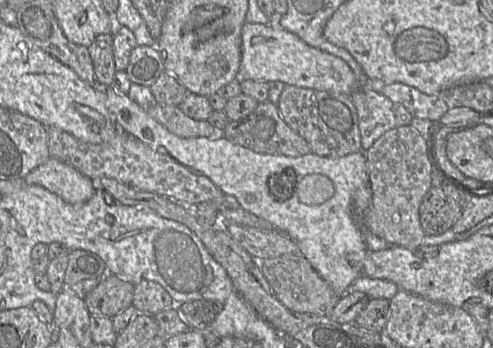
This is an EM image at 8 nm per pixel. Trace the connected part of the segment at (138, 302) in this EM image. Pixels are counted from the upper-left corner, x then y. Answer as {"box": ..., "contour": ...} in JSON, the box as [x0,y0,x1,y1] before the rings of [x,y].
{"box":[132,280,176,315],"contour":[[[142,280],[134,286],[132,306],[137,313],[155,315],[176,305],[170,294],[159,283]]]}

